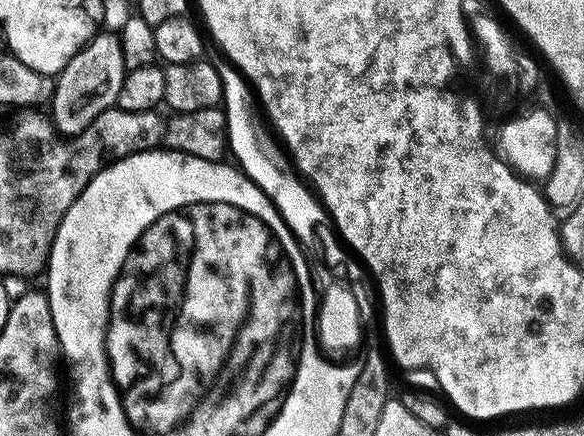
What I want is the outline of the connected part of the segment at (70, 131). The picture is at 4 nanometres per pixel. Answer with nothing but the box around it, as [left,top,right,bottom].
[52,31,128,139]

